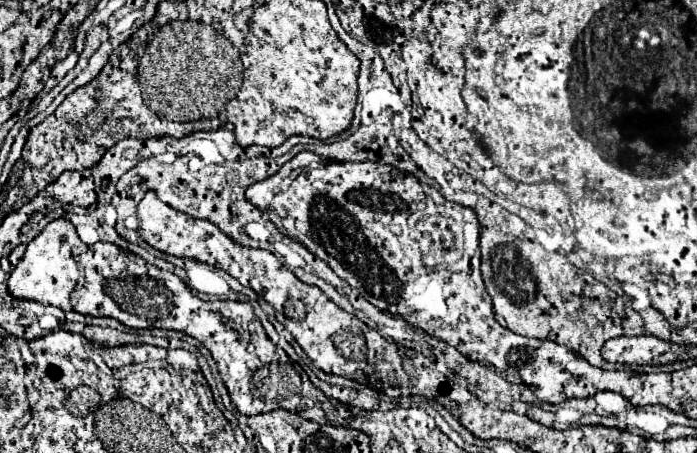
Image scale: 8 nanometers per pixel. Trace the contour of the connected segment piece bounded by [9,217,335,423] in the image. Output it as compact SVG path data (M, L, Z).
M55 219L51 221L27 247L23 259L19 265L13 269L9 277L9 293L17 299L29 299L29 301L39 301L43 305L53 305L63 311L77 311L81 315L93 315L93 317L113 317L121 321L127 327L133 329L147 329L147 327L159 327L159 329L175 329L183 331L197 341L201 341L213 355L219 367L219 375L223 383L227 385L229 397L243 415L257 415L257 413L267 413L273 409L287 409L291 413L299 413L305 419L327 423L327 413L333 411L331 399L315 387L305 371L293 363L287 353L273 345L271 339L267 337L263 325L259 319L253 315L253 307L249 303L239 303L239 301L203 301L191 293L191 289L173 273L157 269L149 265L145 259L139 255L119 249L113 243L95 243L95 245L85 245L73 227L71 221L67 219Z

